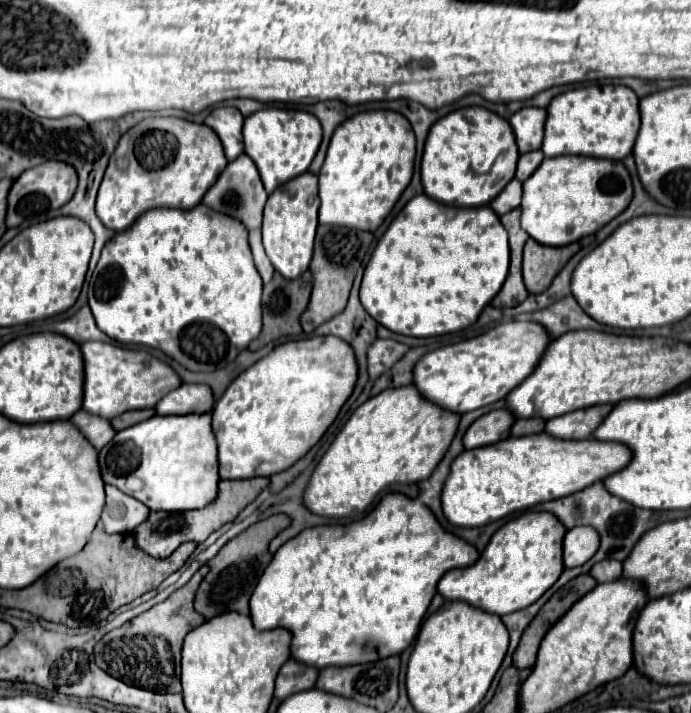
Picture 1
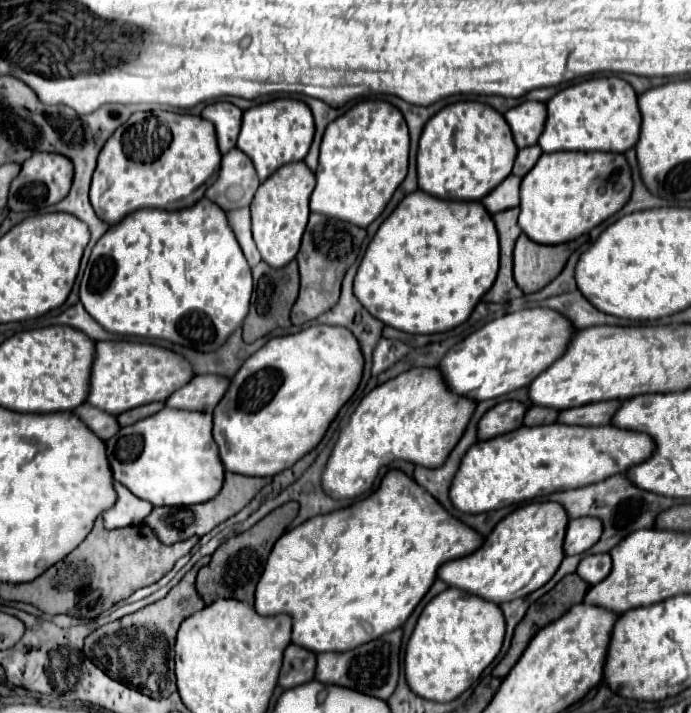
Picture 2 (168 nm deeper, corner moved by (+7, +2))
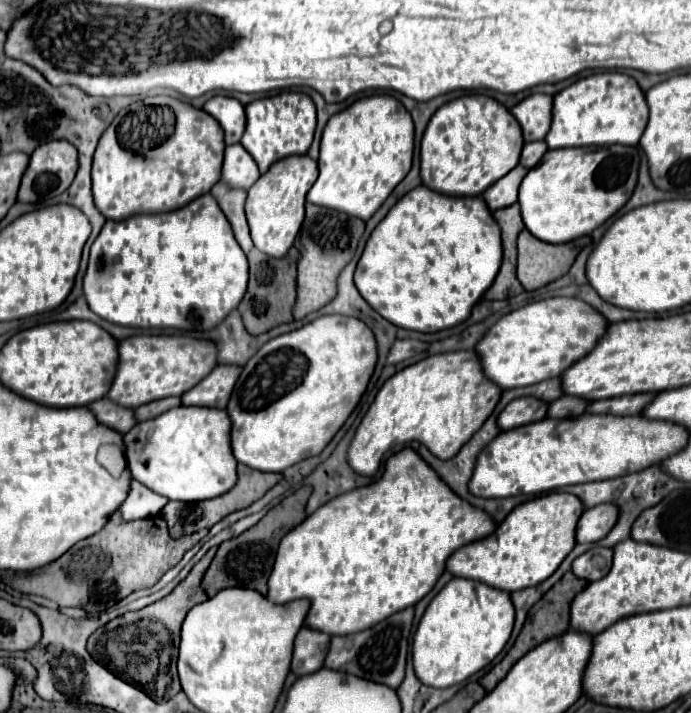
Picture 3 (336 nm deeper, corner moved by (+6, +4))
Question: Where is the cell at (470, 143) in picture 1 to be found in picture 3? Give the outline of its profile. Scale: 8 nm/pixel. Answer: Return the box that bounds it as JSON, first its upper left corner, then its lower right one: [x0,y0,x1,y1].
[421,95,523,195]

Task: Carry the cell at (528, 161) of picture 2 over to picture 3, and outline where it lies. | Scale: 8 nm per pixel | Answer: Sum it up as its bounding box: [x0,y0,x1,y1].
[521,141,547,169]

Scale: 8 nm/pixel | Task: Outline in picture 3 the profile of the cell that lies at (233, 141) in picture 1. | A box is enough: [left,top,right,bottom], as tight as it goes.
[203,95,245,145]

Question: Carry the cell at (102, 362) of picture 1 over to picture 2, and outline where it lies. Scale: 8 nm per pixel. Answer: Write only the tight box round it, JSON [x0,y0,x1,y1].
[88,341,194,415]

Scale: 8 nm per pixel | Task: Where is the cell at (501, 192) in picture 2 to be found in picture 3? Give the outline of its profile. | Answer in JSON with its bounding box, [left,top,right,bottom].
[483,165,527,211]

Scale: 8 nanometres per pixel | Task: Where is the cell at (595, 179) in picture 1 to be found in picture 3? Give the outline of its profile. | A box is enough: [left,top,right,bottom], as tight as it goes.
[519,145,637,243]

